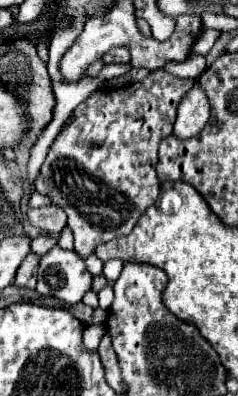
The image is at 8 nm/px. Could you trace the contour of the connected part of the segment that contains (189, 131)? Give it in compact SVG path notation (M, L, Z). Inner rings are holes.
M196 83L194 89L184 97L184 101L178 107L178 119L174 123L174 137L180 141L194 137L196 133L202 131L208 117L210 117L208 99L204 91L200 91L200 85Z

